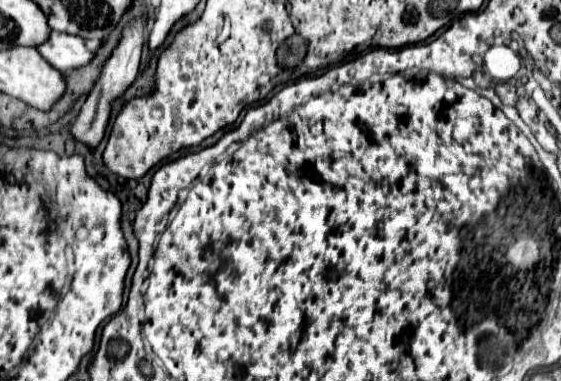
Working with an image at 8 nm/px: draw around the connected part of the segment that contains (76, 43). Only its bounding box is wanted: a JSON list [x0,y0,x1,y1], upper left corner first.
[36,31,94,71]

